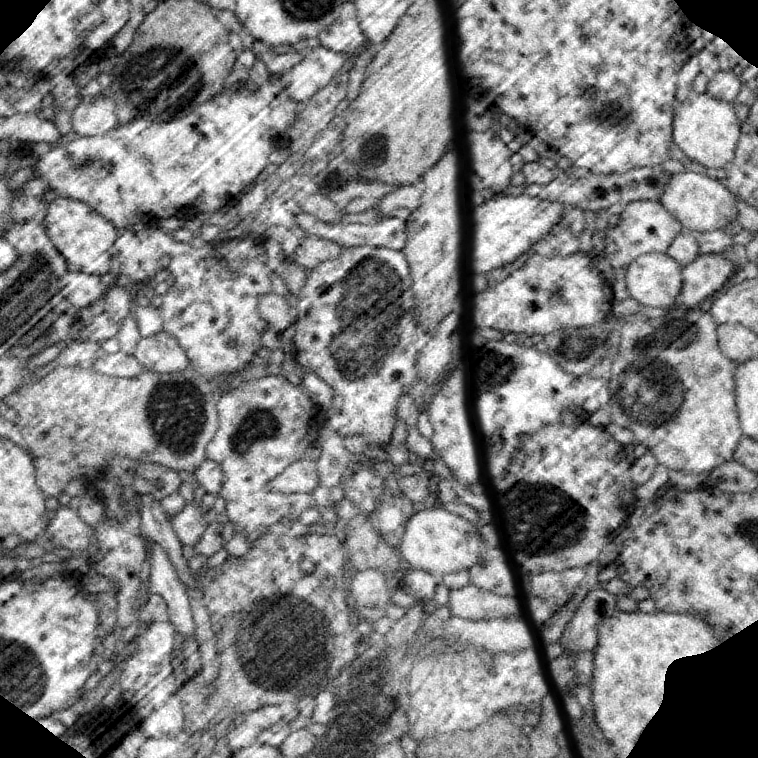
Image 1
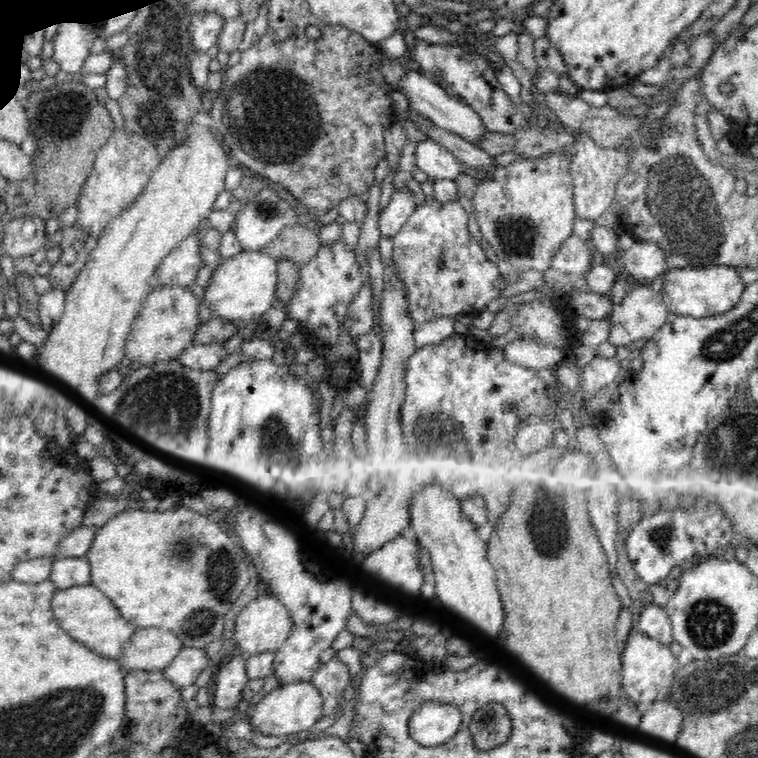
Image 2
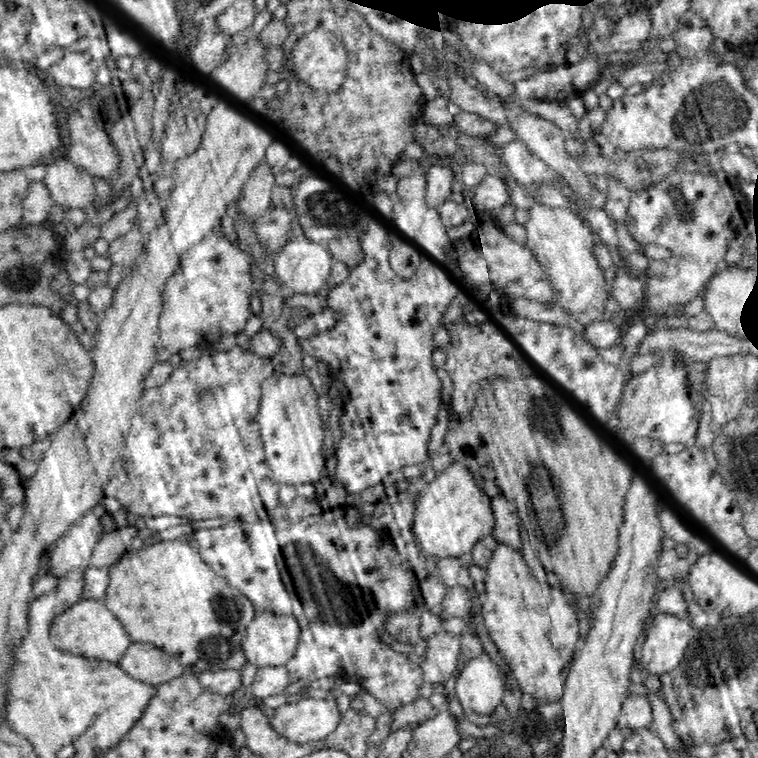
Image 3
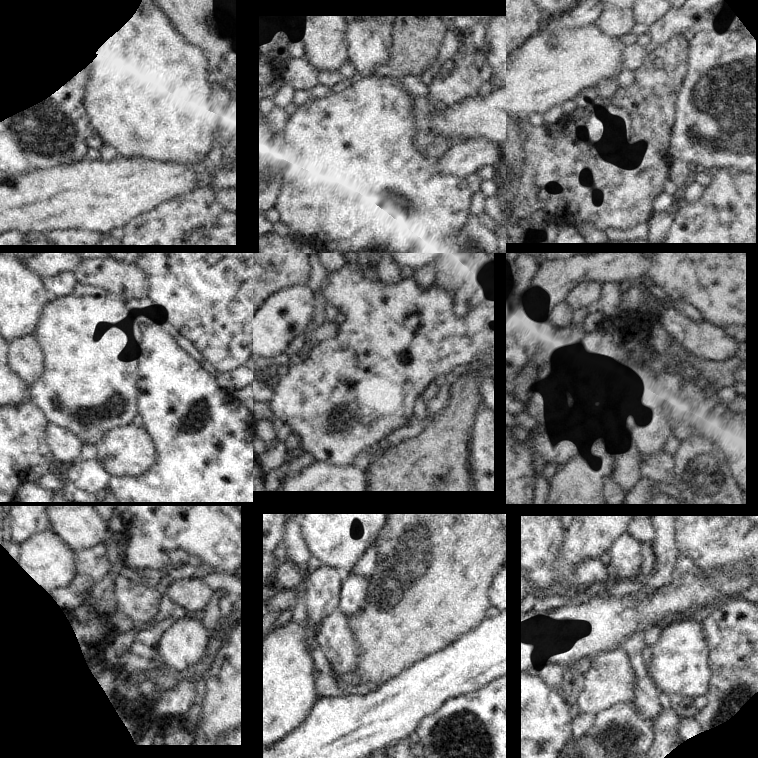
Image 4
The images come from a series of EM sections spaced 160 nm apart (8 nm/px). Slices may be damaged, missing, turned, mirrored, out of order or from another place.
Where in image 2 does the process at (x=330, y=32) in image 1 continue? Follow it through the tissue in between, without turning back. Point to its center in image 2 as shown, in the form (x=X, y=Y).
(x=653, y=620)

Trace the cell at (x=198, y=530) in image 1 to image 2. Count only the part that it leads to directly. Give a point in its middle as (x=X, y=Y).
(x=437, y=161)

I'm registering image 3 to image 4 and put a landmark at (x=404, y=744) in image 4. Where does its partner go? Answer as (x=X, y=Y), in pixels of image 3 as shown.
(x=673, y=563)

